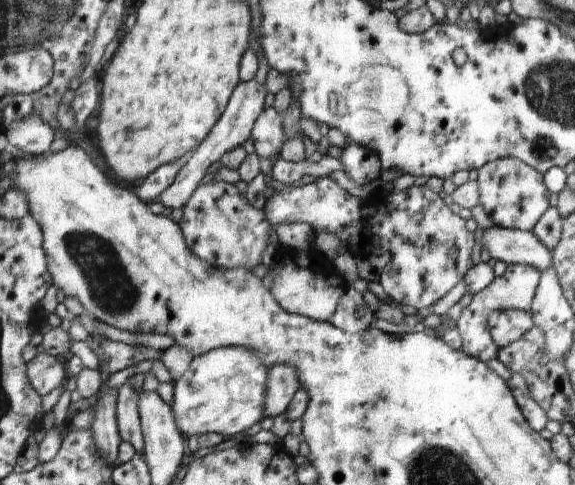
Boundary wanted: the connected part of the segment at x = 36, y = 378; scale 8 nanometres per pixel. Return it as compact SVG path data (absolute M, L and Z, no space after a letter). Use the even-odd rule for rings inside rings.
M45 353L37 354L36 358L28 363L27 374L28 382L42 397L59 387L62 380L66 383L69 376L66 364L58 362L54 355Z

